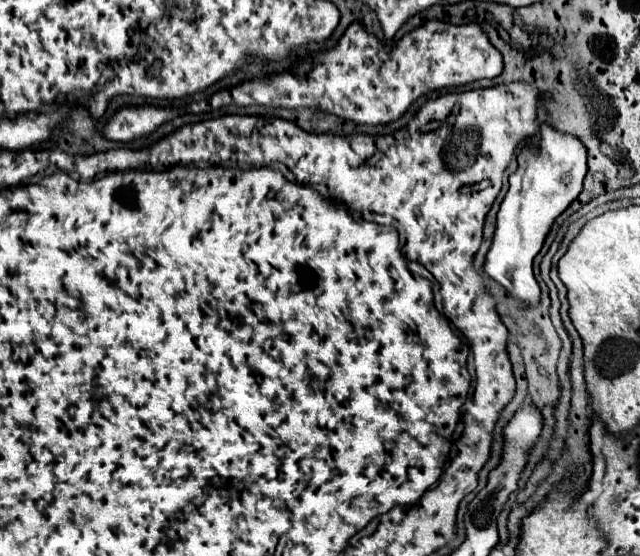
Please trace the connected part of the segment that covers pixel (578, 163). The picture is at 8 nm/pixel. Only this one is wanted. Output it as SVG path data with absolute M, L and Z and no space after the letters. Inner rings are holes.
M543 124L539 156L533 150L523 150L517 160L519 168L509 176L509 192L497 214L497 228L493 246L485 258L485 272L523 302L535 302L539 298L539 284L533 276L533 258L541 250L555 218L579 196L587 174L587 150L577 138L555 132ZM565 176L569 184L563 182Z

